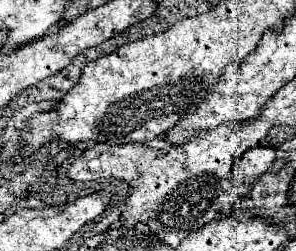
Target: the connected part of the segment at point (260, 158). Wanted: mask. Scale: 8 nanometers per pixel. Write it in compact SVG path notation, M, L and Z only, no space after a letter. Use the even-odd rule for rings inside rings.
M254 147L246 151L246 159L240 155L232 165L232 193L248 195L252 183L264 175L274 161L274 151L268 147Z

